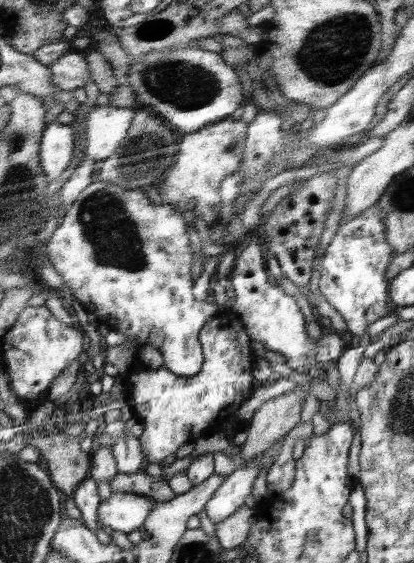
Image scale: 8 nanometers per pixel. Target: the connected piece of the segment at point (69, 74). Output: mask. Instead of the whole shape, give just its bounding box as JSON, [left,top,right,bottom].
[48,48,91,92]

